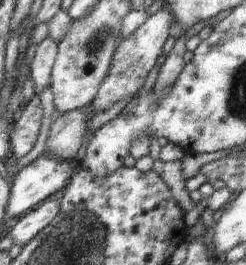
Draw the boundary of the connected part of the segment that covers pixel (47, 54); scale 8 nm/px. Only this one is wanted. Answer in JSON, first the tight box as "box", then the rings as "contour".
{"box":[29,38,57,95],"contour":[[[50,38],[44,39],[37,44],[36,52],[29,66],[34,92],[39,95],[44,88],[51,83],[51,68],[55,63],[57,42]]]}

